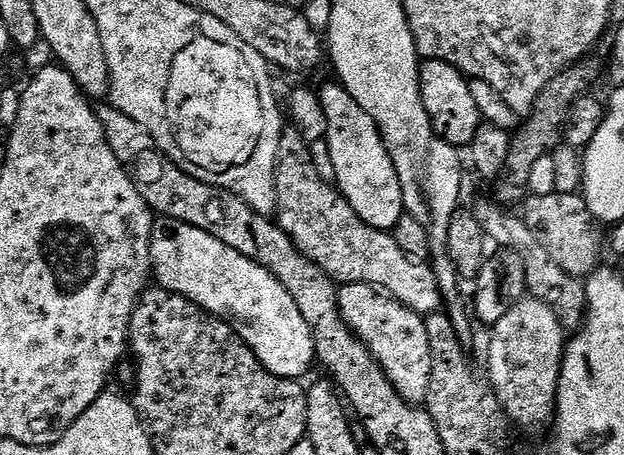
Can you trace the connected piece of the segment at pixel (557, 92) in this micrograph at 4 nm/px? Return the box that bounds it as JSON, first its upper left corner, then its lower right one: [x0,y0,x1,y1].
[491,55,604,207]

